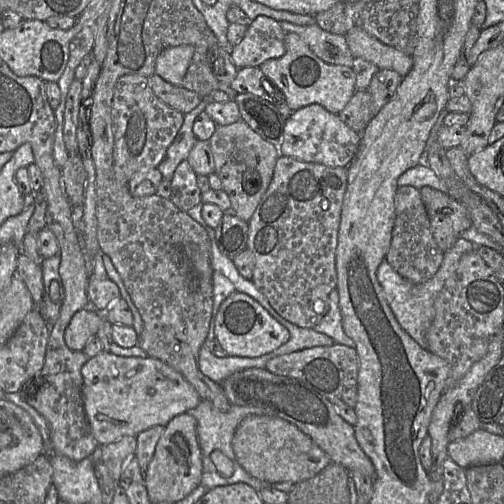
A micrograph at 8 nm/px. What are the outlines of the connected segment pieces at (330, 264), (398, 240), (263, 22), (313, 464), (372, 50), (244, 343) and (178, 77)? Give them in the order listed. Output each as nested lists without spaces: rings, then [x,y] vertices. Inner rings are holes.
[[[280,156],[272,181],[248,222],[247,248],[255,259],[252,281],[276,312],[298,327],[313,329],[329,311],[329,295],[337,286],[336,249],[346,189],[347,168]]]
[[[413,186],[398,187],[395,193],[395,221],[390,248],[385,259],[403,278],[424,283],[438,271],[445,252],[437,245],[420,191]]]
[[[258,16],[247,27],[242,41],[233,46],[230,58],[238,69],[259,67],[267,60],[280,58],[286,52],[286,34],[277,20]]]
[[[267,414],[251,415],[241,421],[233,437],[233,449],[251,476],[268,483],[299,483],[315,477],[332,462],[297,426]]]
[[[359,27],[348,31],[346,41],[354,58],[369,61],[379,69],[394,70],[405,77],[413,67],[411,55],[383,44]]]
[[[235,291],[226,298],[217,313],[215,339],[228,356],[260,357],[271,353],[290,339],[290,332],[281,325],[256,300],[247,294]]]
[[[186,44],[164,49],[156,58],[154,73],[175,86],[182,86],[194,52],[194,47]]]

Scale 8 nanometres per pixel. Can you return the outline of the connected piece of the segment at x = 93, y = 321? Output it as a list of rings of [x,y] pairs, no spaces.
[[[94,308],[76,312],[64,332],[66,345],[75,351],[83,351],[90,337],[96,336],[103,321],[104,313]]]

